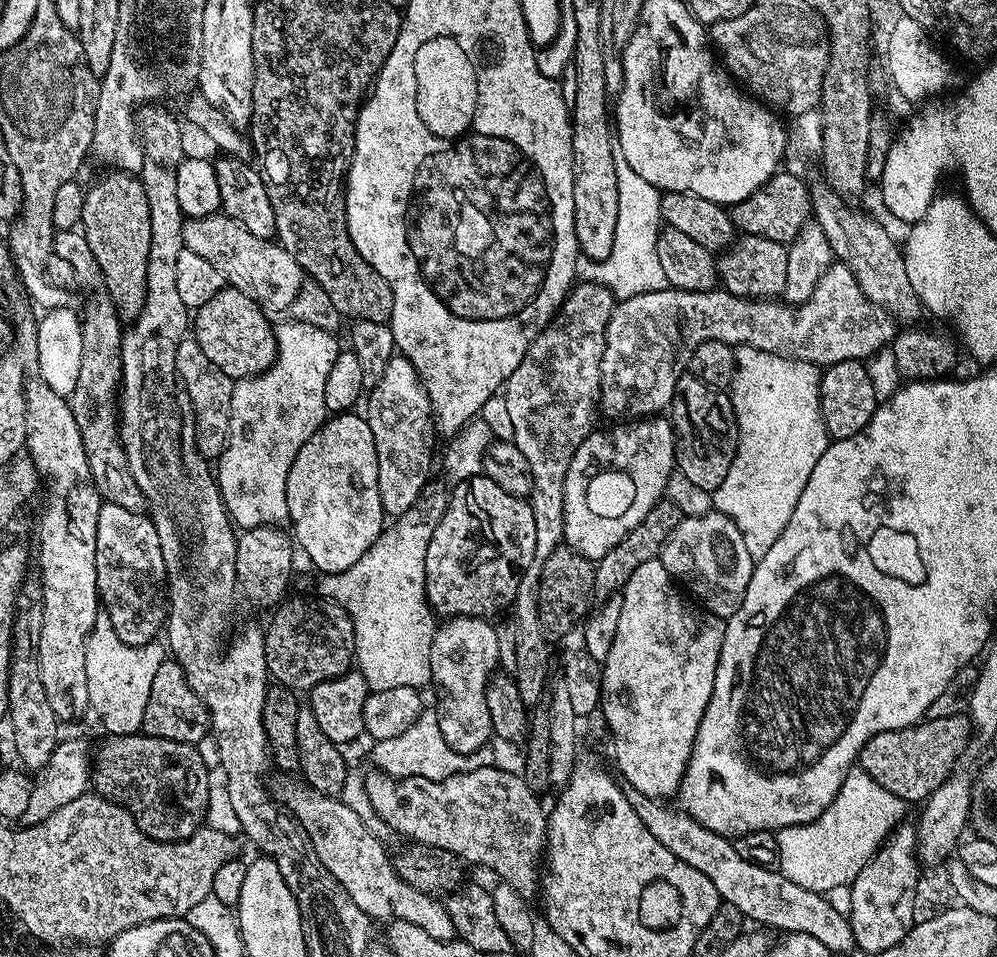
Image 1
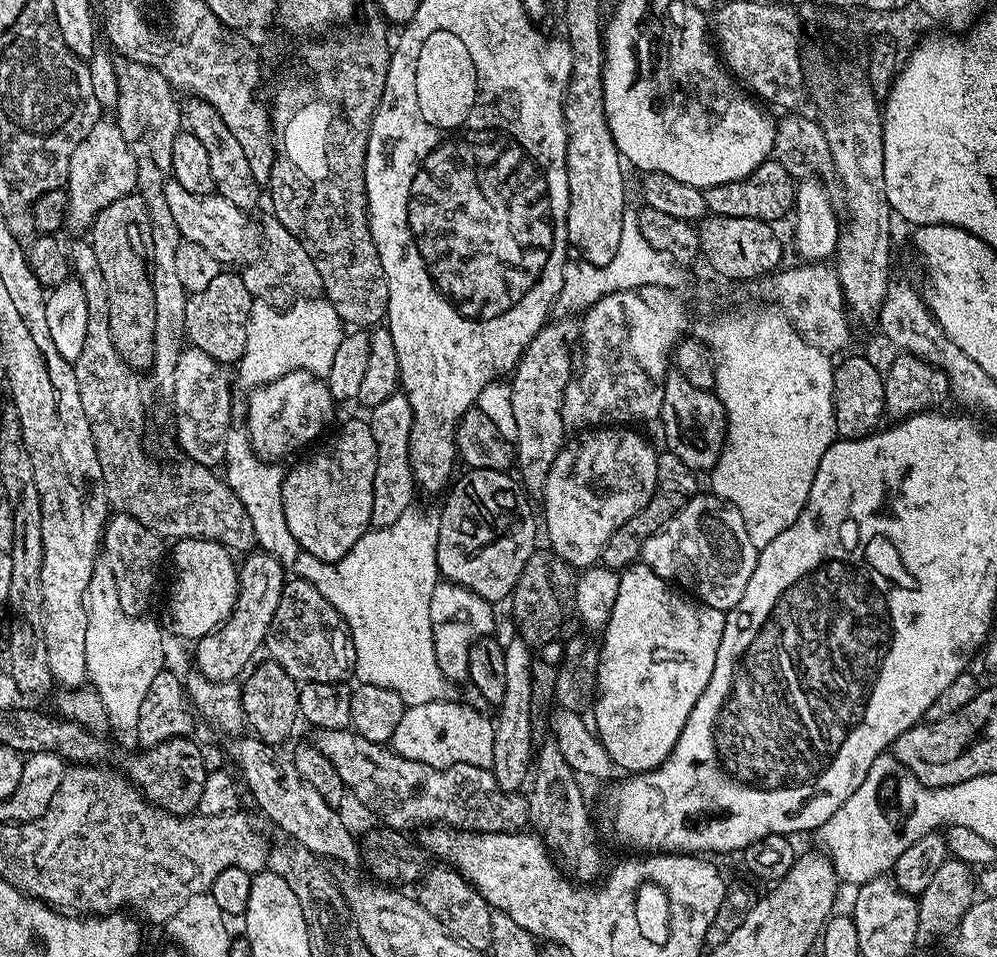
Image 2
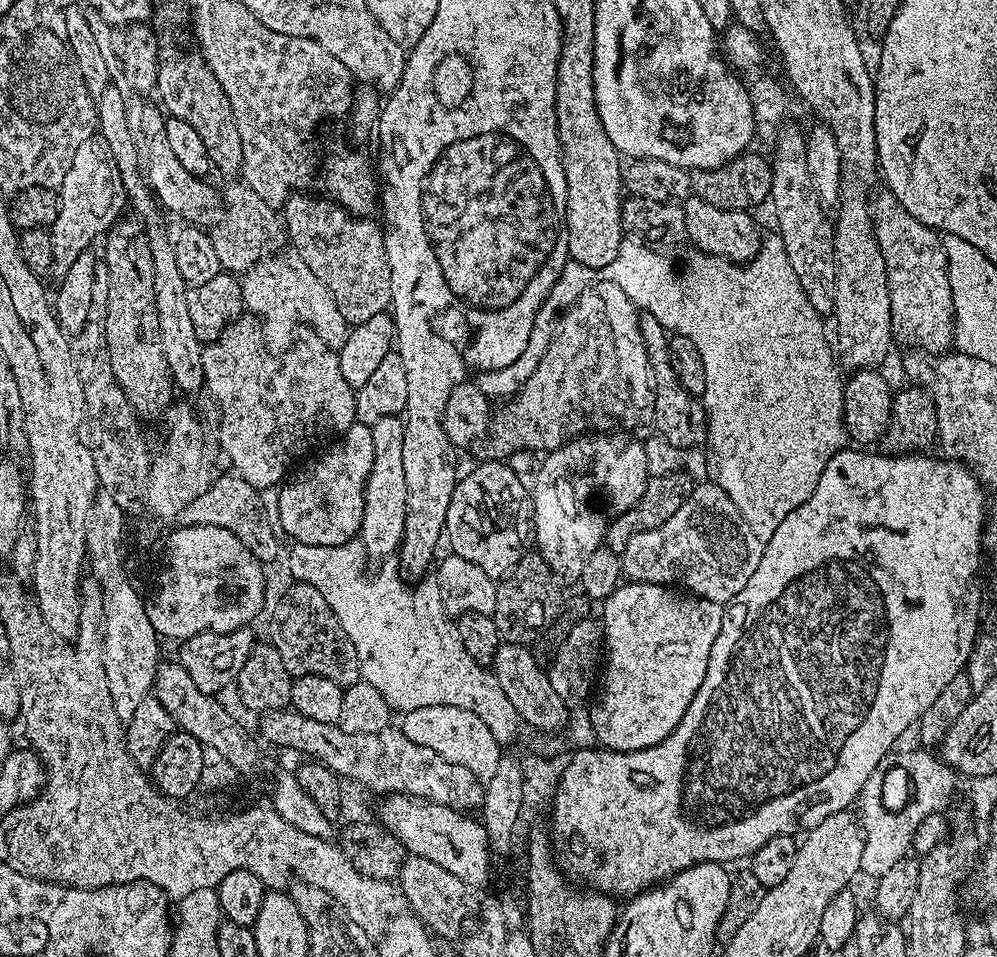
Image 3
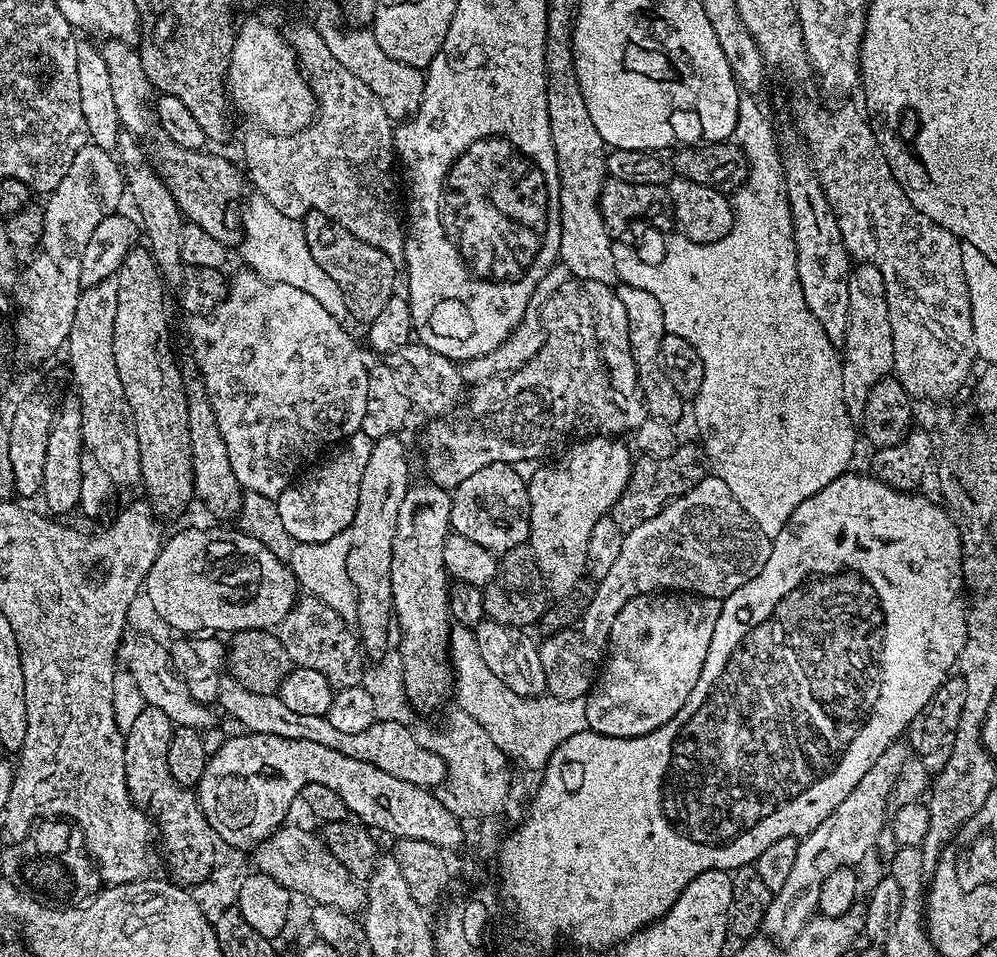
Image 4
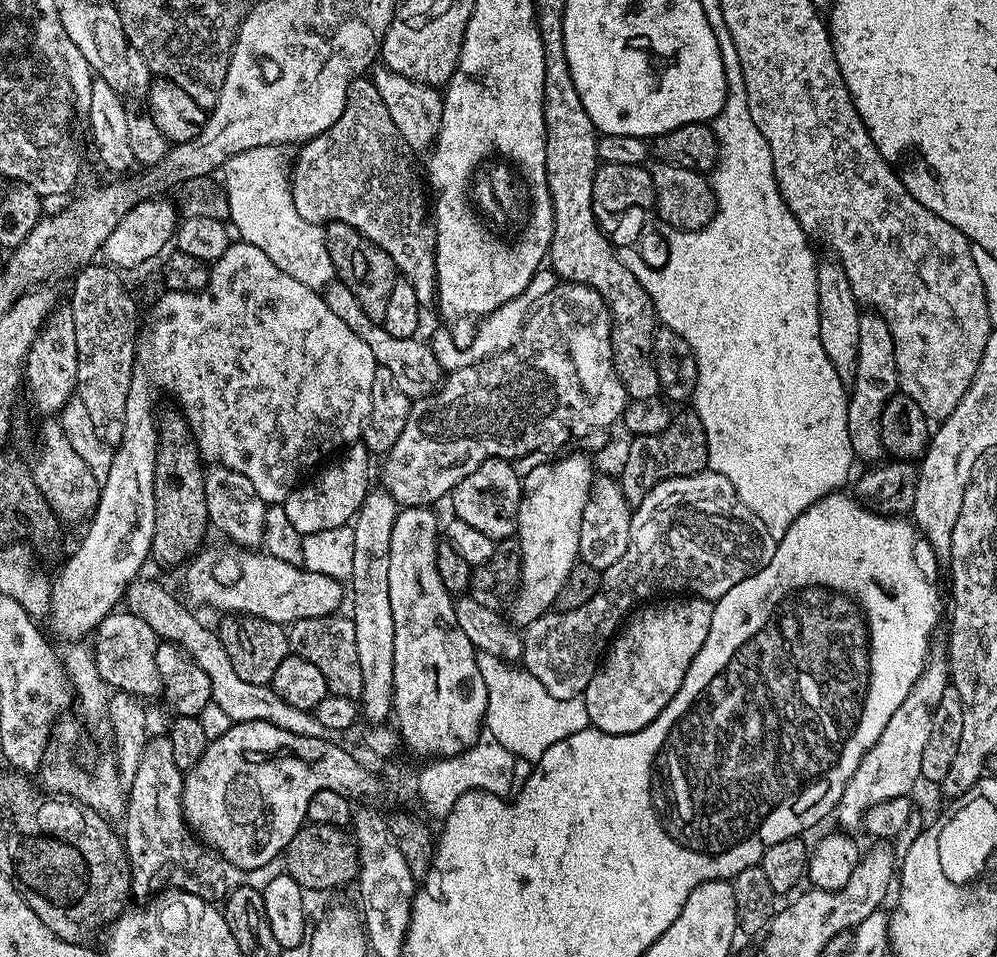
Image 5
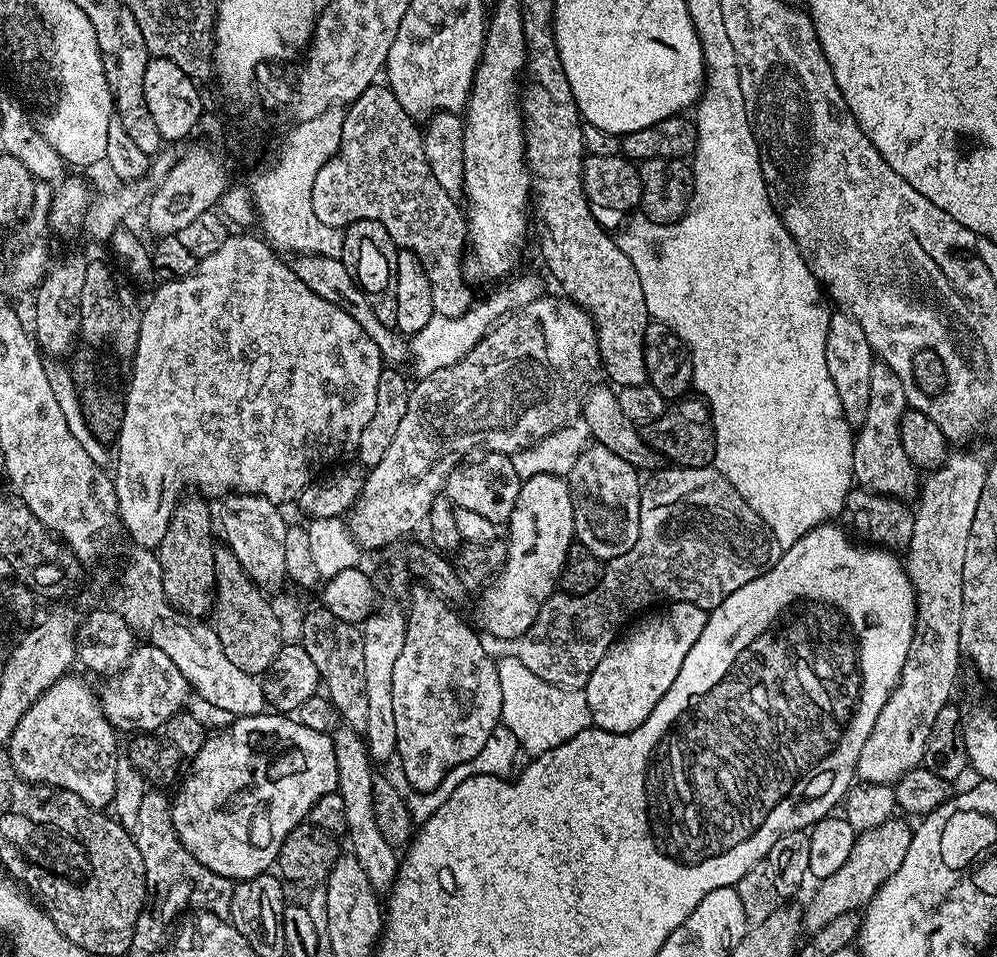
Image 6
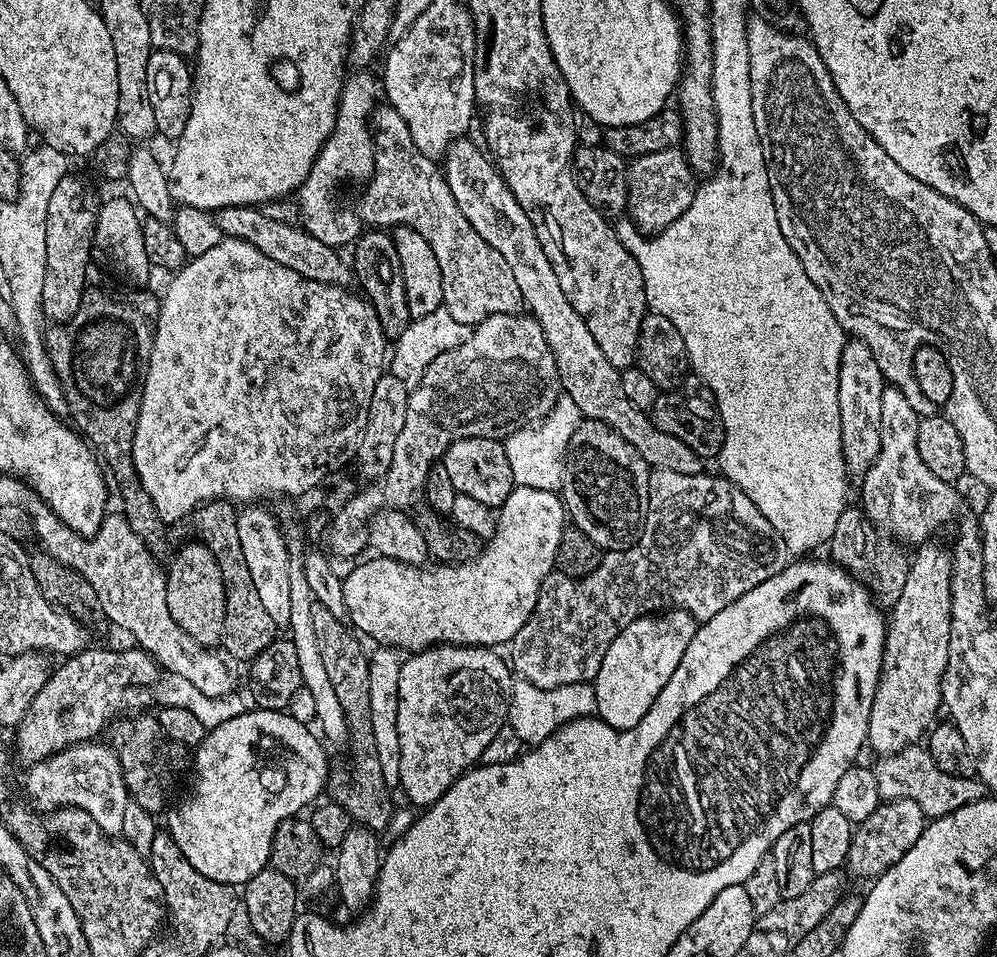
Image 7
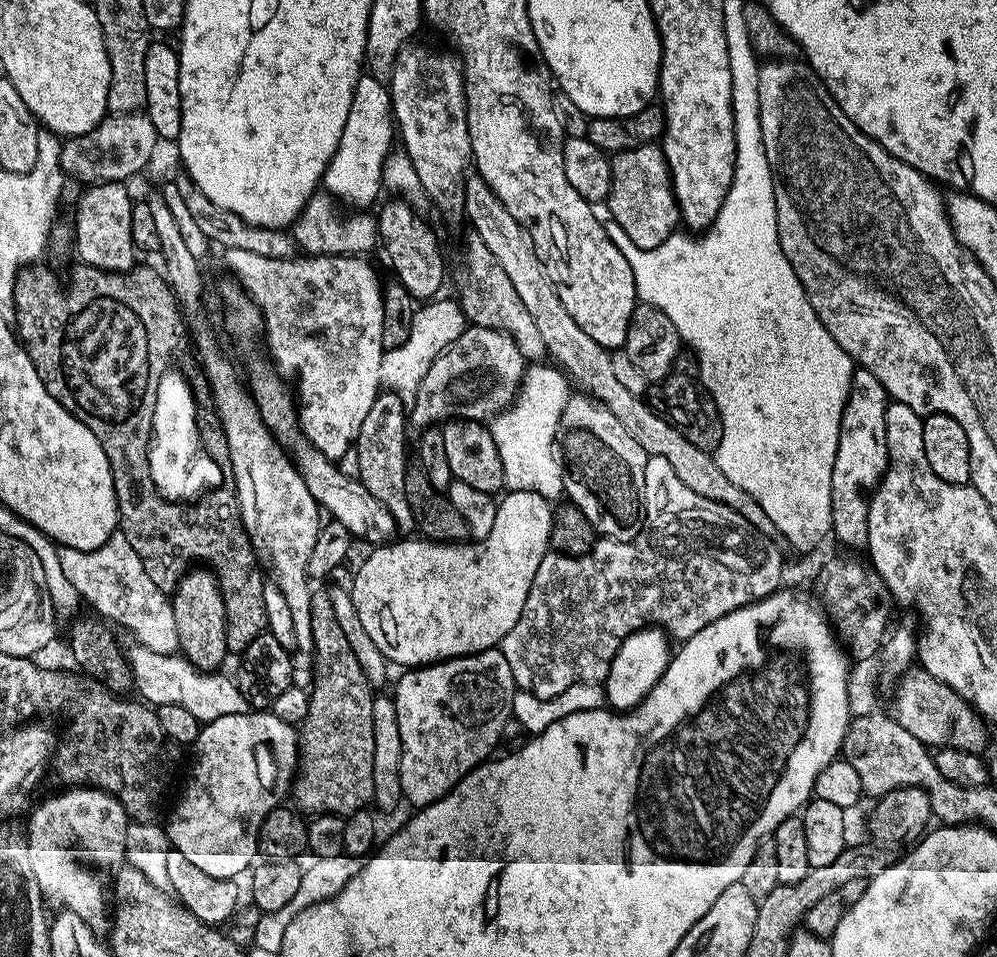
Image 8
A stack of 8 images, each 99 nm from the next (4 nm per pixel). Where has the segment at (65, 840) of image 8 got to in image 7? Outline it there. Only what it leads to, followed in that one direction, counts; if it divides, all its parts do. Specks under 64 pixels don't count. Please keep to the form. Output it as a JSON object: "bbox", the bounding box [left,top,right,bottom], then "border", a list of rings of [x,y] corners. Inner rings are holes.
{"bbox":[28,742,129,836],"border":[[[100,742],[71,744],[45,760],[37,760],[28,772],[28,792],[36,799],[35,807],[40,810],[54,808],[77,808],[86,810],[94,822],[106,835],[120,836],[122,818],[126,815],[129,802],[128,788],[124,785],[124,775],[120,757],[115,747]]]}

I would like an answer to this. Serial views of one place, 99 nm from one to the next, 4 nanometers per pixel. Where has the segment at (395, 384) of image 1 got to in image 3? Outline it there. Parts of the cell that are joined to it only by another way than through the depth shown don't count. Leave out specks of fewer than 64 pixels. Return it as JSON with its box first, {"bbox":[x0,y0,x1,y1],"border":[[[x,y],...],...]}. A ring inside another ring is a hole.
{"bbox":[358,416,406,561],"border":[[[391,416],[378,418],[378,422],[370,427],[374,438],[374,466],[370,466],[364,487],[364,509],[358,539],[364,548],[365,557],[372,559],[373,556],[374,559],[383,561],[397,553],[406,526],[406,474],[402,467],[404,422],[400,416]]]}

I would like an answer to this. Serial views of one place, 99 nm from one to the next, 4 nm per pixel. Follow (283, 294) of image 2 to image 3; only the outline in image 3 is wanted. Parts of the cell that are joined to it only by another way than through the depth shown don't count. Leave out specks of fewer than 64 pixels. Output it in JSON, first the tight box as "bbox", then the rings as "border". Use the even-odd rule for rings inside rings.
{"bbox":[209,182,287,274],"border":[[[237,182],[230,185],[222,192],[223,214],[222,222],[219,226],[209,229],[211,242],[214,244],[214,250],[217,251],[219,264],[221,269],[229,271],[233,274],[242,274],[252,268],[257,261],[264,259],[267,255],[277,253],[283,243],[287,243],[287,231],[283,225],[283,221],[277,212],[277,209],[272,208],[268,202],[263,201],[254,190],[251,190],[248,184]]]}

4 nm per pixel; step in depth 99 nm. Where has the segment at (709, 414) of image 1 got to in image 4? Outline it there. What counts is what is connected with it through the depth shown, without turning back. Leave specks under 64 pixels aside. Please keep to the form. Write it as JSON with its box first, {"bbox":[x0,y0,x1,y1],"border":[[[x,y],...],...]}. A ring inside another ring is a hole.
{"bbox":[616,284,686,426],"border":[[[620,284],[616,288],[616,293],[622,306],[626,306],[630,354],[634,358],[636,376],[640,379],[640,393],[644,396],[647,415],[653,420],[661,420],[673,426],[679,425],[678,422],[683,418],[684,412],[686,416],[686,402],[674,390],[673,384],[660,366],[662,338],[666,334],[662,306],[658,306],[658,298],[654,298],[654,294],[650,294],[646,290],[632,288],[629,284]]]}

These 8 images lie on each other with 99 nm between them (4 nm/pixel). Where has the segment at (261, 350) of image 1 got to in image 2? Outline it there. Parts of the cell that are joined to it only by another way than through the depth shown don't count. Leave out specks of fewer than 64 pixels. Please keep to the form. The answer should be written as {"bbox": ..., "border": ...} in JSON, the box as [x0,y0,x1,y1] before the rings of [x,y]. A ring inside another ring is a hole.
{"bbox":[183,271,254,366],"border":[[[220,271],[218,278],[213,278],[203,290],[191,293],[185,302],[183,335],[186,337],[187,343],[191,347],[208,354],[210,358],[216,360],[221,366],[235,365],[242,358],[242,354],[246,350],[246,326],[254,303],[252,295],[246,290],[242,276],[232,272],[235,271]]]}

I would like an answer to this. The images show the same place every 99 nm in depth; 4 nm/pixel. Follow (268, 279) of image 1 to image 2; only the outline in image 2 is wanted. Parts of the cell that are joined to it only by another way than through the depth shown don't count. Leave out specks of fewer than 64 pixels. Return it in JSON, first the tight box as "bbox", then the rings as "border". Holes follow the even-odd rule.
{"bbox":[165,178,262,266],"border":[[[171,178],[165,182],[165,194],[174,224],[178,225],[183,239],[201,246],[222,266],[236,266],[232,264],[238,263],[242,266],[251,265],[260,256],[262,241],[259,227],[247,219],[245,211],[226,198],[215,192],[206,196],[192,195]]]}

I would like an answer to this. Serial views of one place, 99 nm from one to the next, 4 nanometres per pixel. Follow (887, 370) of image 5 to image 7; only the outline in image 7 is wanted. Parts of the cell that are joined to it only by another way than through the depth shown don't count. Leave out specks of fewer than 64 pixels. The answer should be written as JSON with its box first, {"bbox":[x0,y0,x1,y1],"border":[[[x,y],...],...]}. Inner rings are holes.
{"bbox":[860,386,960,546],"border":[[[885,386],[882,390],[882,418],[878,454],[862,474],[860,500],[864,513],[877,528],[901,545],[919,546],[929,539],[928,531],[944,524],[956,512],[960,496],[946,480],[934,478],[918,454],[916,435],[921,413],[906,402],[900,390]]]}

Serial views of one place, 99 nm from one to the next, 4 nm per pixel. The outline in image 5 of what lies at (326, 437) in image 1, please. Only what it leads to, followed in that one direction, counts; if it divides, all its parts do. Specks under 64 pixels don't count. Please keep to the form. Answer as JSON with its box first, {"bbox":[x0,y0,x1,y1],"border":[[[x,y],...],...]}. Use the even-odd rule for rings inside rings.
{"bbox":[282,442,370,537],"border":[[[363,442],[350,444],[336,459],[331,461],[333,464],[329,468],[321,467],[315,473],[317,476],[313,480],[305,479],[303,483],[293,488],[292,493],[284,500],[282,507],[286,518],[290,518],[290,525],[294,526],[295,530],[298,530],[303,537],[322,530],[344,528],[359,512],[362,502],[368,497],[370,491],[370,485],[368,485],[368,460],[370,461],[368,447]]]}

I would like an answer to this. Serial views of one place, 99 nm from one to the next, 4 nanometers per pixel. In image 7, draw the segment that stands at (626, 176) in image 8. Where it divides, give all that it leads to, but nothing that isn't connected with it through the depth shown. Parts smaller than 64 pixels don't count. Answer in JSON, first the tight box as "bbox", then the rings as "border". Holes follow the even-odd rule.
{"bbox":[626,147,698,234],"border":[[[679,147],[658,150],[658,154],[642,154],[637,160],[627,165],[628,169],[628,199],[626,212],[633,224],[645,234],[655,234],[666,226],[670,226],[690,206],[698,187],[694,179],[694,173],[684,159],[684,153]]]}

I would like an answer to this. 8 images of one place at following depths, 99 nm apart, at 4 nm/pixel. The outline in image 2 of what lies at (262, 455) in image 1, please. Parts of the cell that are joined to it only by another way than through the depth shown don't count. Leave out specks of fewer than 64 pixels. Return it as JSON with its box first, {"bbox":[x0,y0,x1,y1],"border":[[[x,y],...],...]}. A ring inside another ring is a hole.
{"bbox":[222,299,346,566],"border":[[[297,299],[285,308],[253,303],[246,326],[246,350],[235,365],[234,380],[244,390],[269,384],[291,372],[311,372],[327,378],[334,353],[342,346],[346,325],[327,299]],[[232,430],[228,433],[222,463],[223,479],[228,481],[230,490],[238,494],[238,502],[242,502],[246,514],[250,514],[250,526],[254,526],[259,551],[269,552],[279,564],[292,566],[300,557],[302,549],[294,534],[290,534],[290,526],[286,526],[286,514],[282,510],[282,482],[285,469],[280,467],[279,463],[262,460],[256,455],[251,442],[248,441],[247,431]]]}

